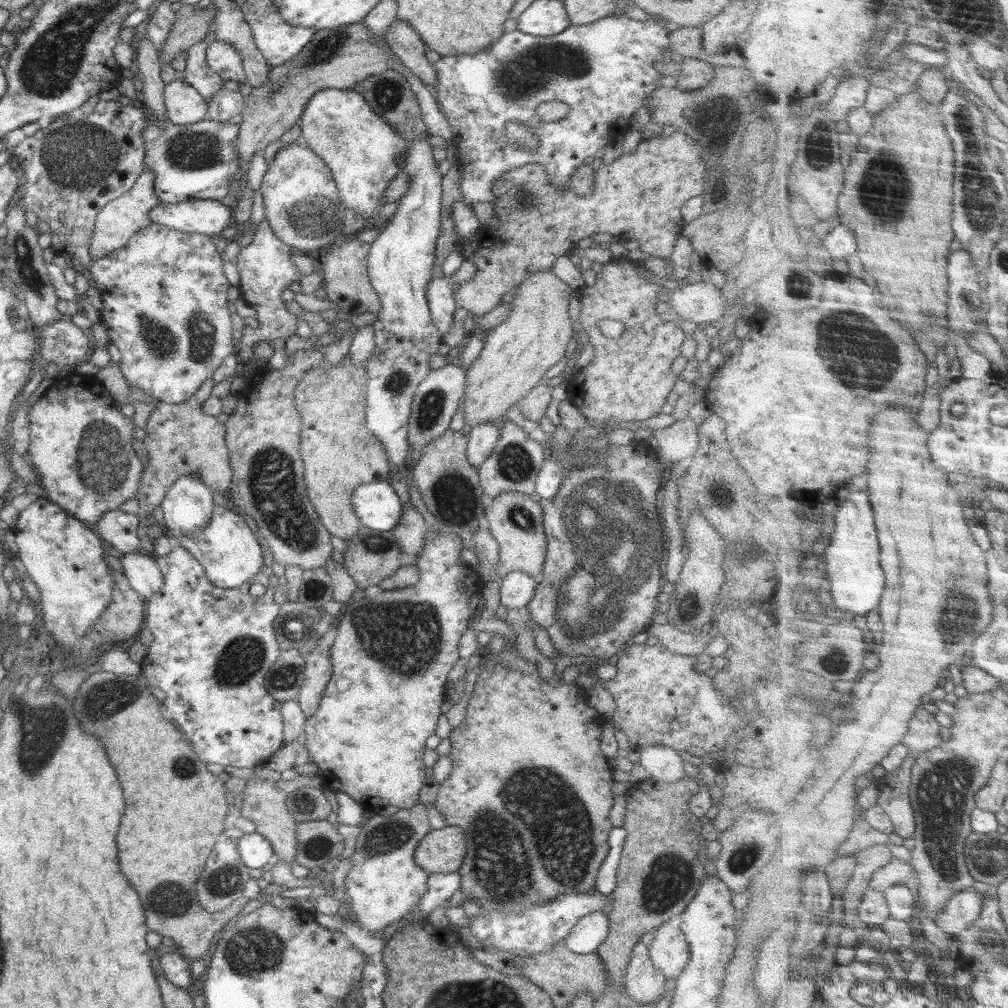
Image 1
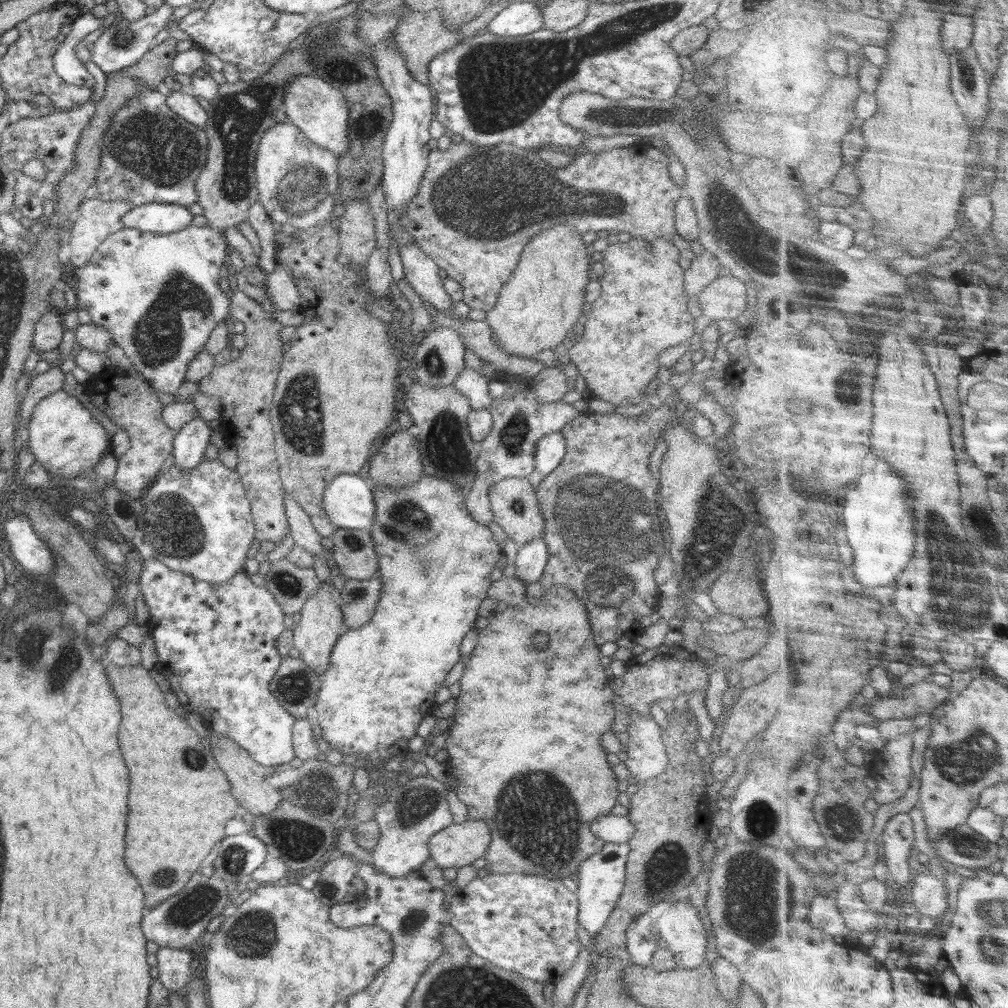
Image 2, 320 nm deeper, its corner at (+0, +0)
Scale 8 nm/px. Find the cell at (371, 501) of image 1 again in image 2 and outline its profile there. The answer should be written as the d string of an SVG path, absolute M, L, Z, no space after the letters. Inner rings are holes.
M356 473L336 476L324 489L323 509L335 528L370 532L375 504L369 480Z

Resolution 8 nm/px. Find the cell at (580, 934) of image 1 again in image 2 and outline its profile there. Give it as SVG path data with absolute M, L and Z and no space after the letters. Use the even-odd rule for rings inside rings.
M628 842L622 844L606 843L598 854L585 858L577 866L576 881L578 888L575 891L579 898L578 924L582 926L583 932L590 934L593 938L609 919L610 911L616 906L625 885L625 870L630 846Z

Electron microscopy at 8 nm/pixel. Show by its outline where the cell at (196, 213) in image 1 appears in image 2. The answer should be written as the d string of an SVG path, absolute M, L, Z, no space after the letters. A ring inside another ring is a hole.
M146 203L132 207L122 218L124 227L140 232L170 234L192 225L192 216L186 206L178 204Z

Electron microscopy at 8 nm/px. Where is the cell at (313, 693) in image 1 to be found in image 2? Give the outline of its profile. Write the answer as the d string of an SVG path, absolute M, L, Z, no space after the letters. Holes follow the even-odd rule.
M322 581L320 592L316 592L314 596L304 604L300 615L300 622L294 627L293 646L300 652L299 656L304 661L304 664L323 676L329 667L331 661L331 654L342 634L341 624L344 620L344 614L336 606L334 598L332 598L332 588L328 581Z

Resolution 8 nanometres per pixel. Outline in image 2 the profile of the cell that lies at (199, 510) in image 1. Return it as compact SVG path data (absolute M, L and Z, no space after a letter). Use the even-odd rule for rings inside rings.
M199 416L186 423L173 440L174 465L185 473L191 471L205 457L210 434L209 422Z

